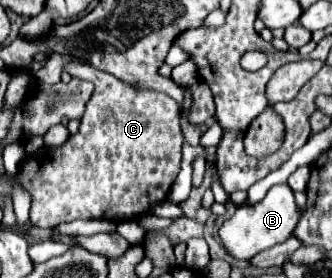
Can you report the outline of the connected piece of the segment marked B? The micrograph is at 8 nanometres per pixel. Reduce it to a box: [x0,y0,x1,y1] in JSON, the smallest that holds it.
[219,184,303,260]

